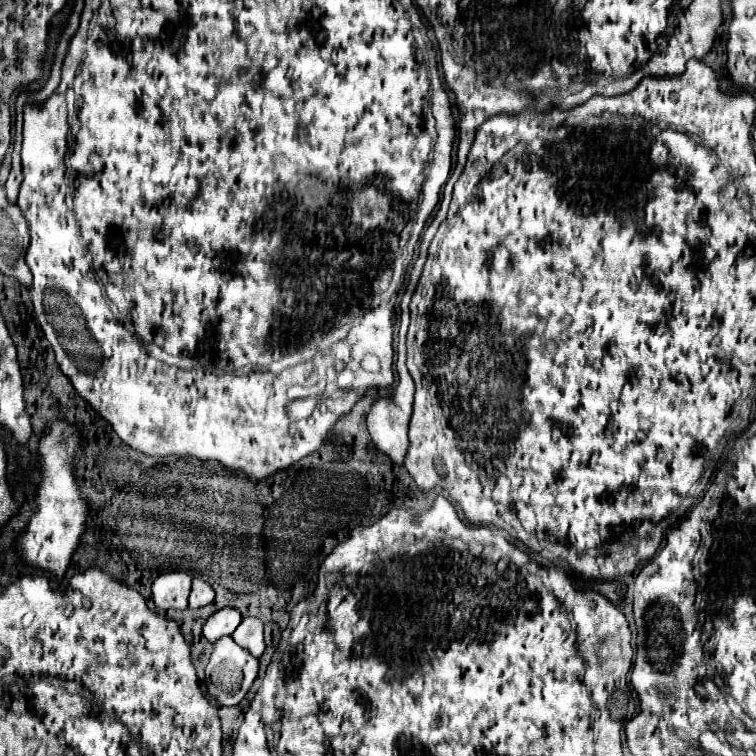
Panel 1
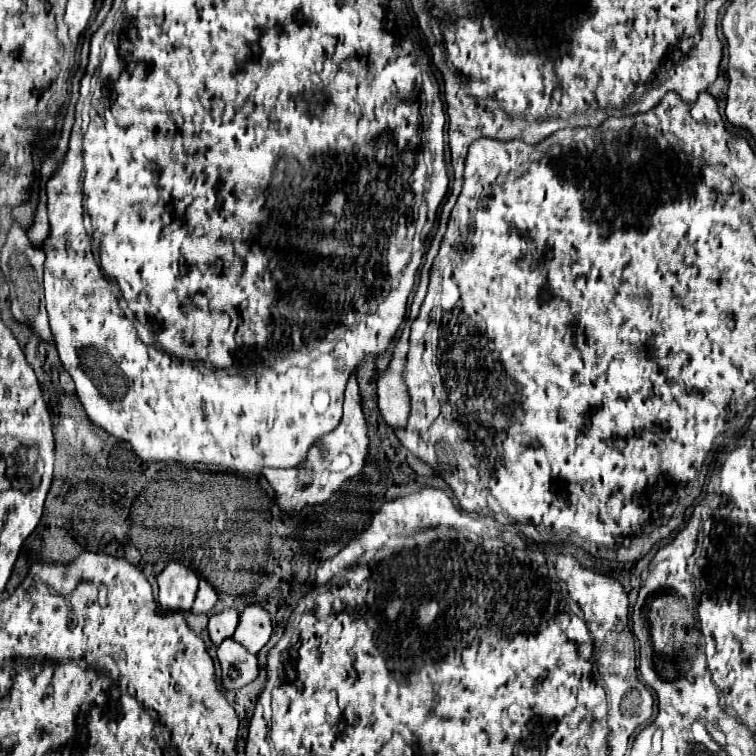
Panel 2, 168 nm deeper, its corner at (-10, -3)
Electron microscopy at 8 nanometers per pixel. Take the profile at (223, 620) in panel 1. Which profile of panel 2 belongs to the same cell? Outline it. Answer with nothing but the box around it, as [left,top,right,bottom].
[208,609,238,647]

